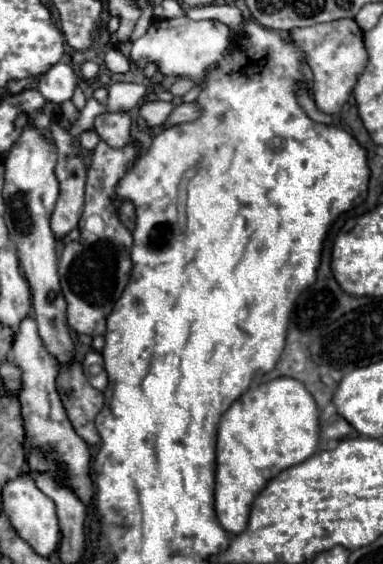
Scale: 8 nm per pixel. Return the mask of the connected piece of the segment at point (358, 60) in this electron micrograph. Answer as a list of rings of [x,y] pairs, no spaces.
[[[337,19],[335,23],[317,23],[315,27],[303,27],[289,31],[293,41],[303,49],[305,59],[315,77],[315,105],[323,113],[339,113],[349,99],[359,75],[367,67],[367,49],[363,45],[363,31],[355,19]]]

